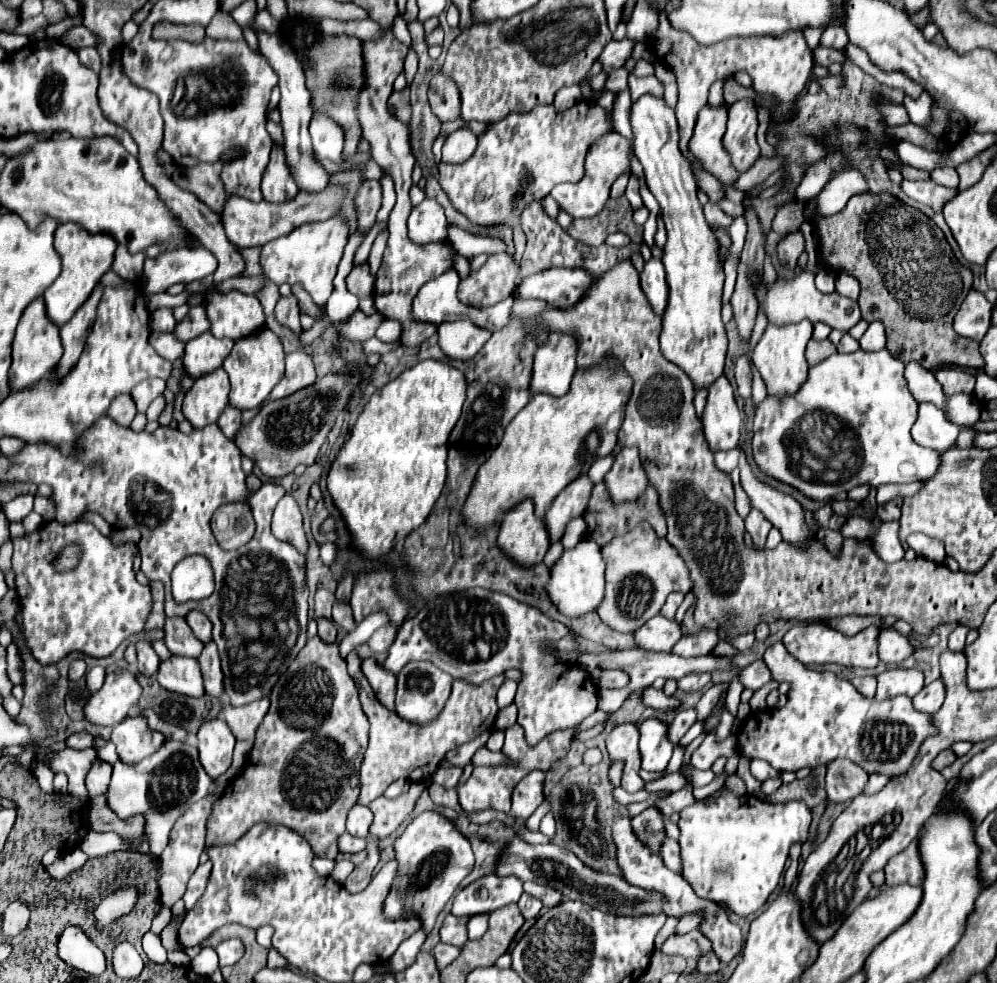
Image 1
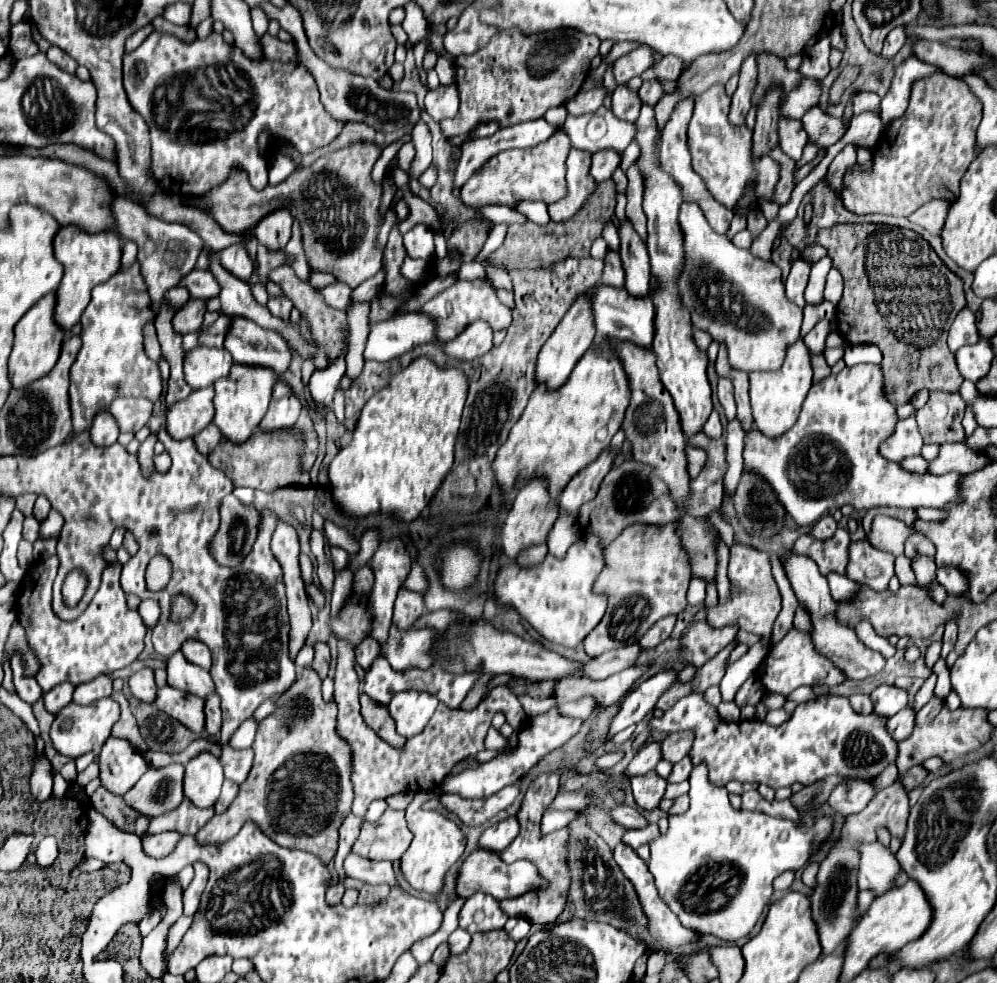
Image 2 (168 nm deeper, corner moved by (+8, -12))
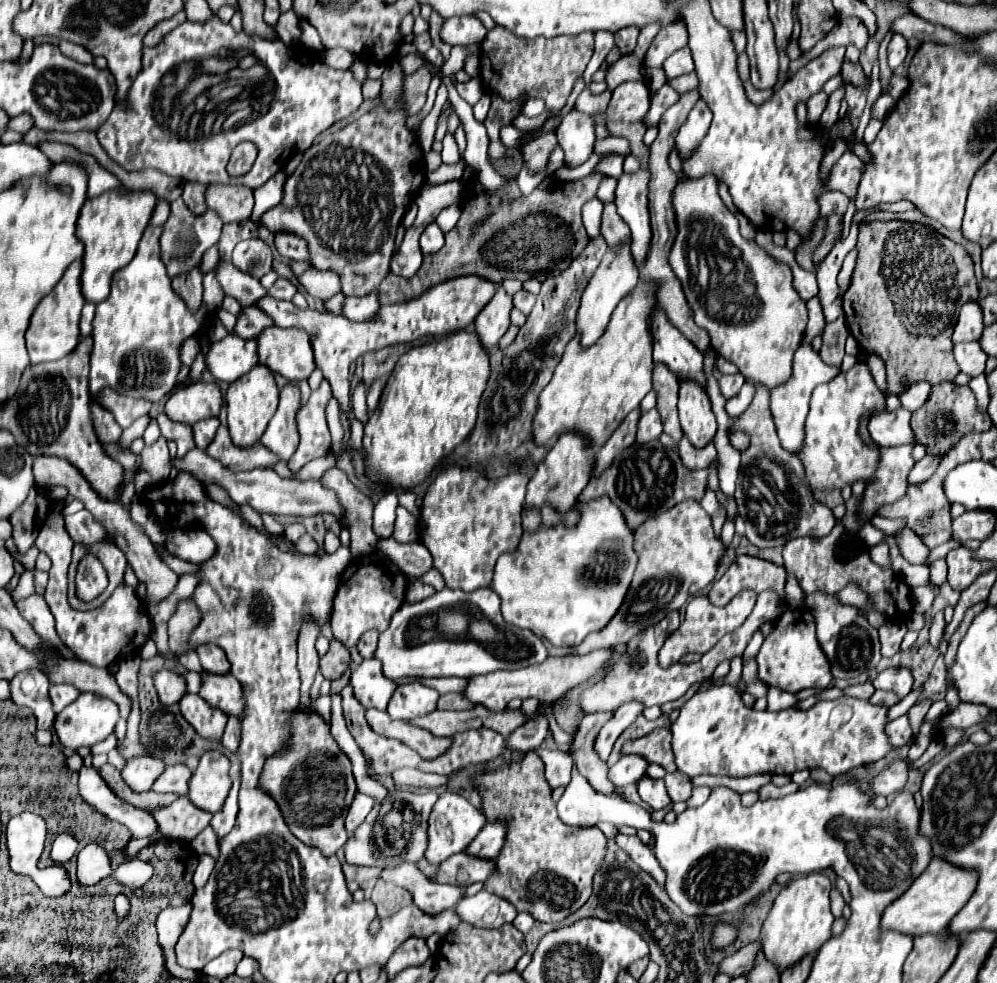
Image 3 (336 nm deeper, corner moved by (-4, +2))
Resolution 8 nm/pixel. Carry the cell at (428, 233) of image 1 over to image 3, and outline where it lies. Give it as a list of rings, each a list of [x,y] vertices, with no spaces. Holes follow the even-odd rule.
[[[436,224],[426,226],[426,230],[420,236],[420,248],[424,254],[434,254],[444,246],[444,234]]]

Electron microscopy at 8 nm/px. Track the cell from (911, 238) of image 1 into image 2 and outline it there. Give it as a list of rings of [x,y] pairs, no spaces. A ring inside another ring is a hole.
[[[836,224],[816,234],[816,242],[828,250],[834,268],[844,278],[844,296],[836,308],[838,332],[850,340],[850,344],[868,342],[882,350],[886,394],[894,404],[904,404],[922,388],[958,392],[964,378],[956,368],[954,354],[946,346],[946,336],[956,314],[966,306],[962,280],[948,270],[920,234],[896,226],[892,226],[892,232],[886,228],[888,226],[882,224]]]

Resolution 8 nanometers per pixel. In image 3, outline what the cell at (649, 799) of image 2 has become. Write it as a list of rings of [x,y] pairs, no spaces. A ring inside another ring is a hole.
[[[644,776],[638,784],[638,794],[652,810],[662,810],[670,804],[670,796],[666,792],[664,780],[650,780]]]

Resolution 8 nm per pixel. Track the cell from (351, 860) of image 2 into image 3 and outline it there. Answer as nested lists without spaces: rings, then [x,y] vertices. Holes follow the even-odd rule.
[[[402,864],[396,868],[382,870],[382,880],[388,880],[396,886],[404,886],[418,908],[424,908],[426,914],[438,914],[450,910],[464,896],[464,888],[454,886],[434,886],[414,864]]]

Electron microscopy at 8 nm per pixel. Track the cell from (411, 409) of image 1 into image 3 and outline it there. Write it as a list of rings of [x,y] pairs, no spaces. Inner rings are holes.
[[[458,330],[408,350],[396,362],[380,404],[364,426],[368,478],[404,488],[424,482],[436,464],[472,432],[488,378],[488,352],[472,330]]]

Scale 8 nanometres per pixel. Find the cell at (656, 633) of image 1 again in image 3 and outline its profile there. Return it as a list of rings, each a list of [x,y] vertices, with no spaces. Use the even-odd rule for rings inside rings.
[[[596,650],[586,656],[564,656],[564,658],[546,658],[538,666],[528,666],[522,670],[496,670],[484,676],[470,676],[466,690],[462,692],[472,704],[478,702],[486,706],[492,712],[502,712],[506,704],[512,698],[537,698],[540,701],[552,702],[566,690],[574,688],[576,684],[588,680],[596,672],[602,672],[606,668],[606,662],[610,662],[612,652],[610,650]]]

